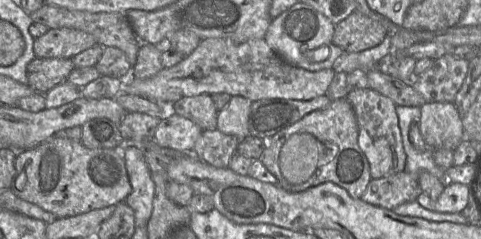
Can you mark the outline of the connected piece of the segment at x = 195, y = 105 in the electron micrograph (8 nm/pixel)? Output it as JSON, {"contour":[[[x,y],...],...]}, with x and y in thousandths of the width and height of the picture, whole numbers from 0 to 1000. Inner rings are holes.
{"contour":[[[437,393],[380,406],[356,439],[339,444],[345,448],[345,464],[401,506],[422,548],[451,540],[453,464]]]}

